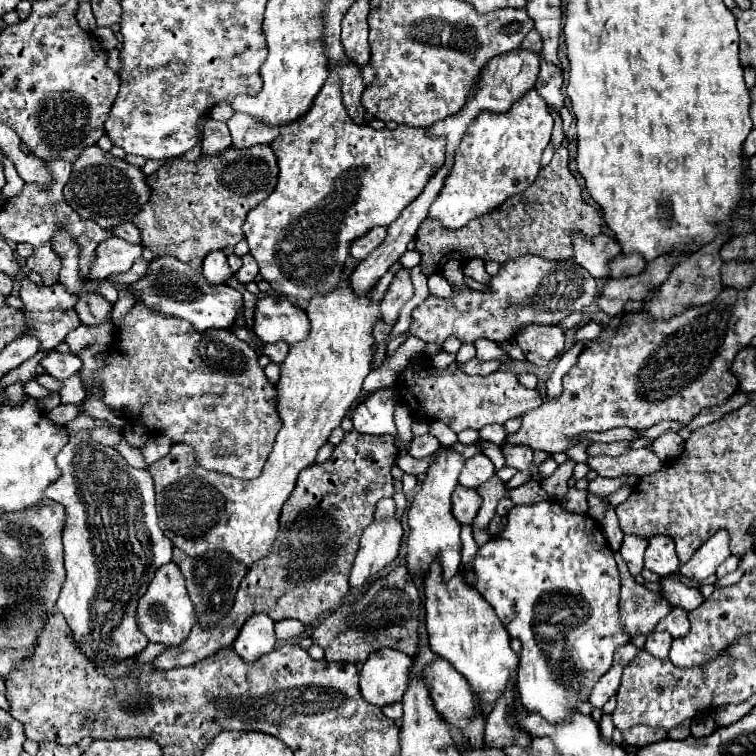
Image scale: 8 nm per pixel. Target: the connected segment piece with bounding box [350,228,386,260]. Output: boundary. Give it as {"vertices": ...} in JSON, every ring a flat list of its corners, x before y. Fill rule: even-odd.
{"vertices":[[372,228,372,232,368,232,360,240,354,240,352,242,350,254,356,260,364,260,374,248,378,248,384,242,384,238,386,238,386,230,384,228]]}

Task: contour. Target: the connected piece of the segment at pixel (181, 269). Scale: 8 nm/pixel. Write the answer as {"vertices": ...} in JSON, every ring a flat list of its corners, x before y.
{"vertices":[[172,254,154,256,148,264,148,272,144,278,130,284,136,292,136,298,148,308,156,308,164,316,190,320,198,330,210,328,230,328,236,320,236,312,242,306,242,294,228,284,208,284,202,270,192,268,190,264,182,264]]}

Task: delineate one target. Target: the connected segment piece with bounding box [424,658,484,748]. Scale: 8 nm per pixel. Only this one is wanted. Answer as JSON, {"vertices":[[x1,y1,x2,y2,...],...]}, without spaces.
{"vertices":[[438,658,424,668,424,682,430,690,432,706,436,708,436,712,444,716,452,726,462,730,462,734,470,740,472,748,484,748,484,716,482,712,476,710,476,704,478,704,476,696,468,688,468,682,464,680,464,676,460,676,460,672,456,672,456,668,448,664,448,660]]}

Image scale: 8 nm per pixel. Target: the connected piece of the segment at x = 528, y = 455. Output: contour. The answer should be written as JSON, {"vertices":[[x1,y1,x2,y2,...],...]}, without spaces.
{"vertices":[[504,444,502,450,504,450,504,456,506,456,506,466,512,466,512,468,516,468,516,470,536,472,536,466,534,466,534,462,532,462,532,450,530,450,530,448]]}

